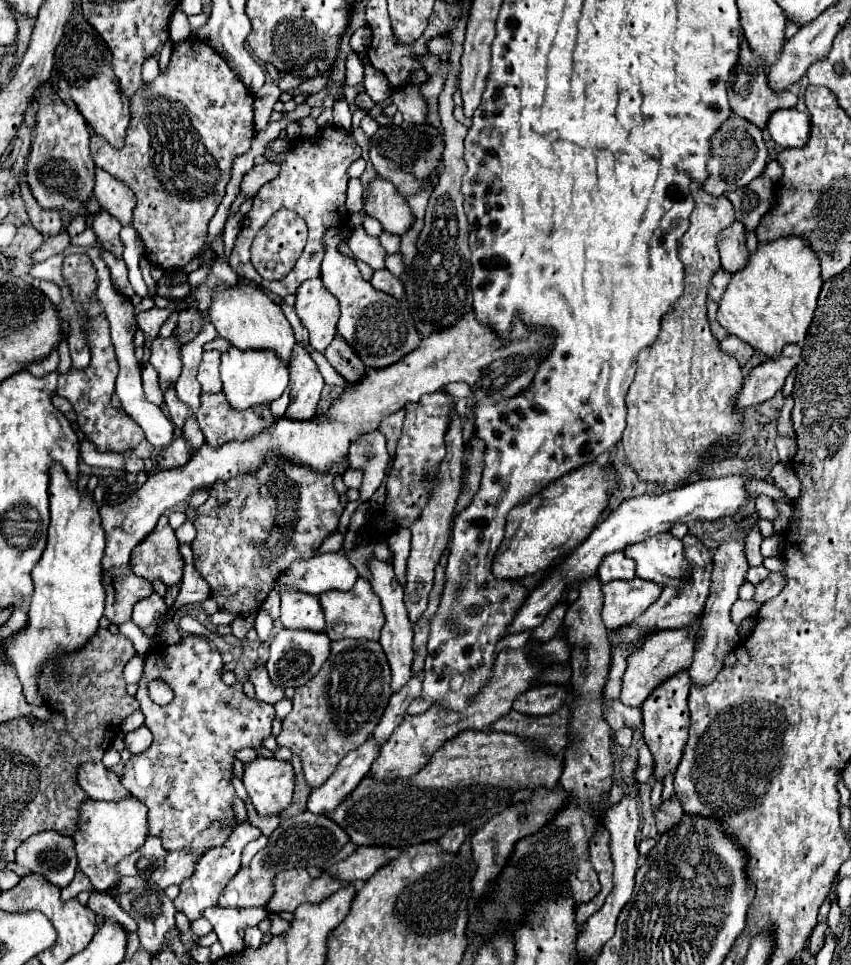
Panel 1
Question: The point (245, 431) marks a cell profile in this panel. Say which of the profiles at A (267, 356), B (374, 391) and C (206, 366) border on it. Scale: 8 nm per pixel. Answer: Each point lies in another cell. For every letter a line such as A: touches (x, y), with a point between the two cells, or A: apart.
A: touches (244, 409)
B: touches (239, 441)
C: touches (211, 393)

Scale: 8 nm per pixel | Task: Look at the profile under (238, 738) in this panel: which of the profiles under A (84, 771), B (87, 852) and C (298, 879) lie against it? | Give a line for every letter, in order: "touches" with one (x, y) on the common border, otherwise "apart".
A: touches (123, 784)
B: touches (144, 806)
C: apart

